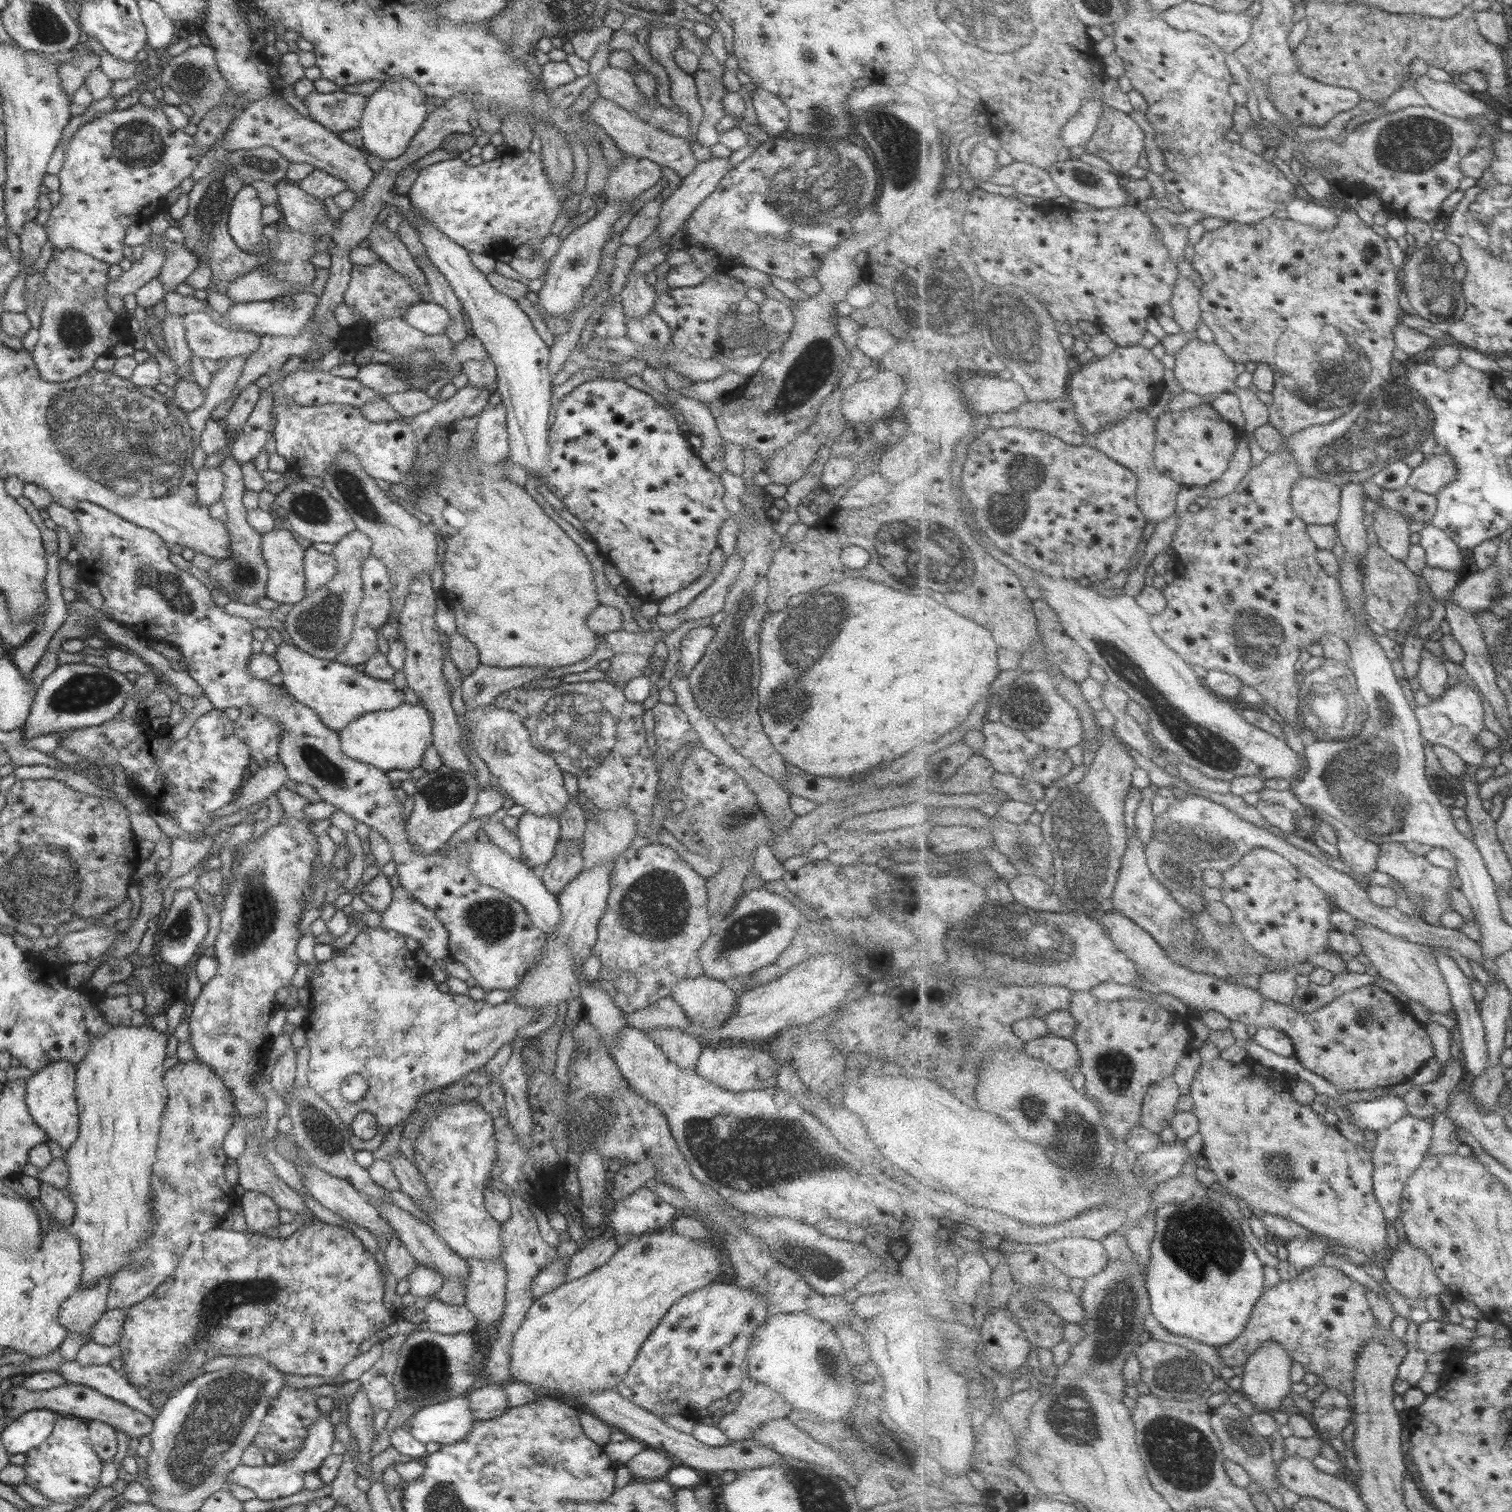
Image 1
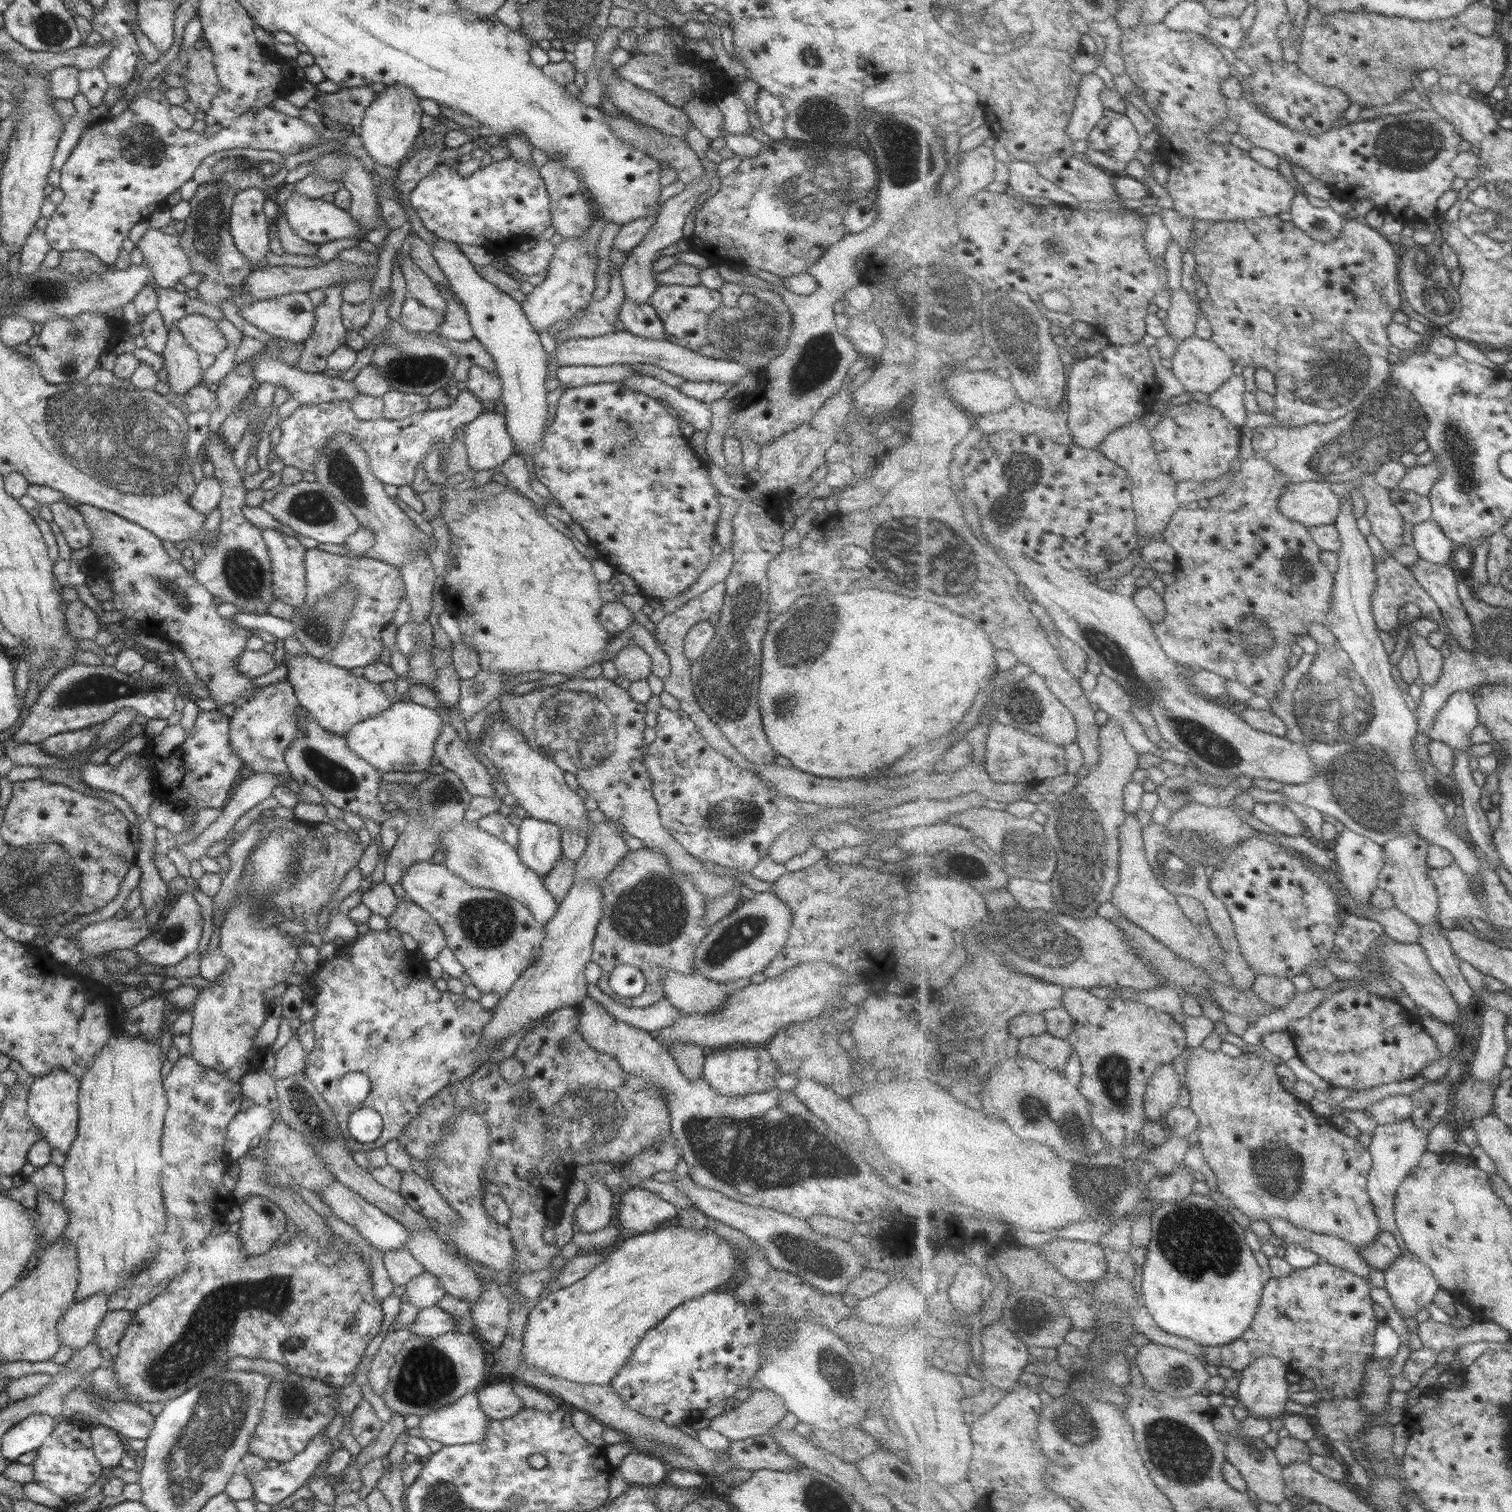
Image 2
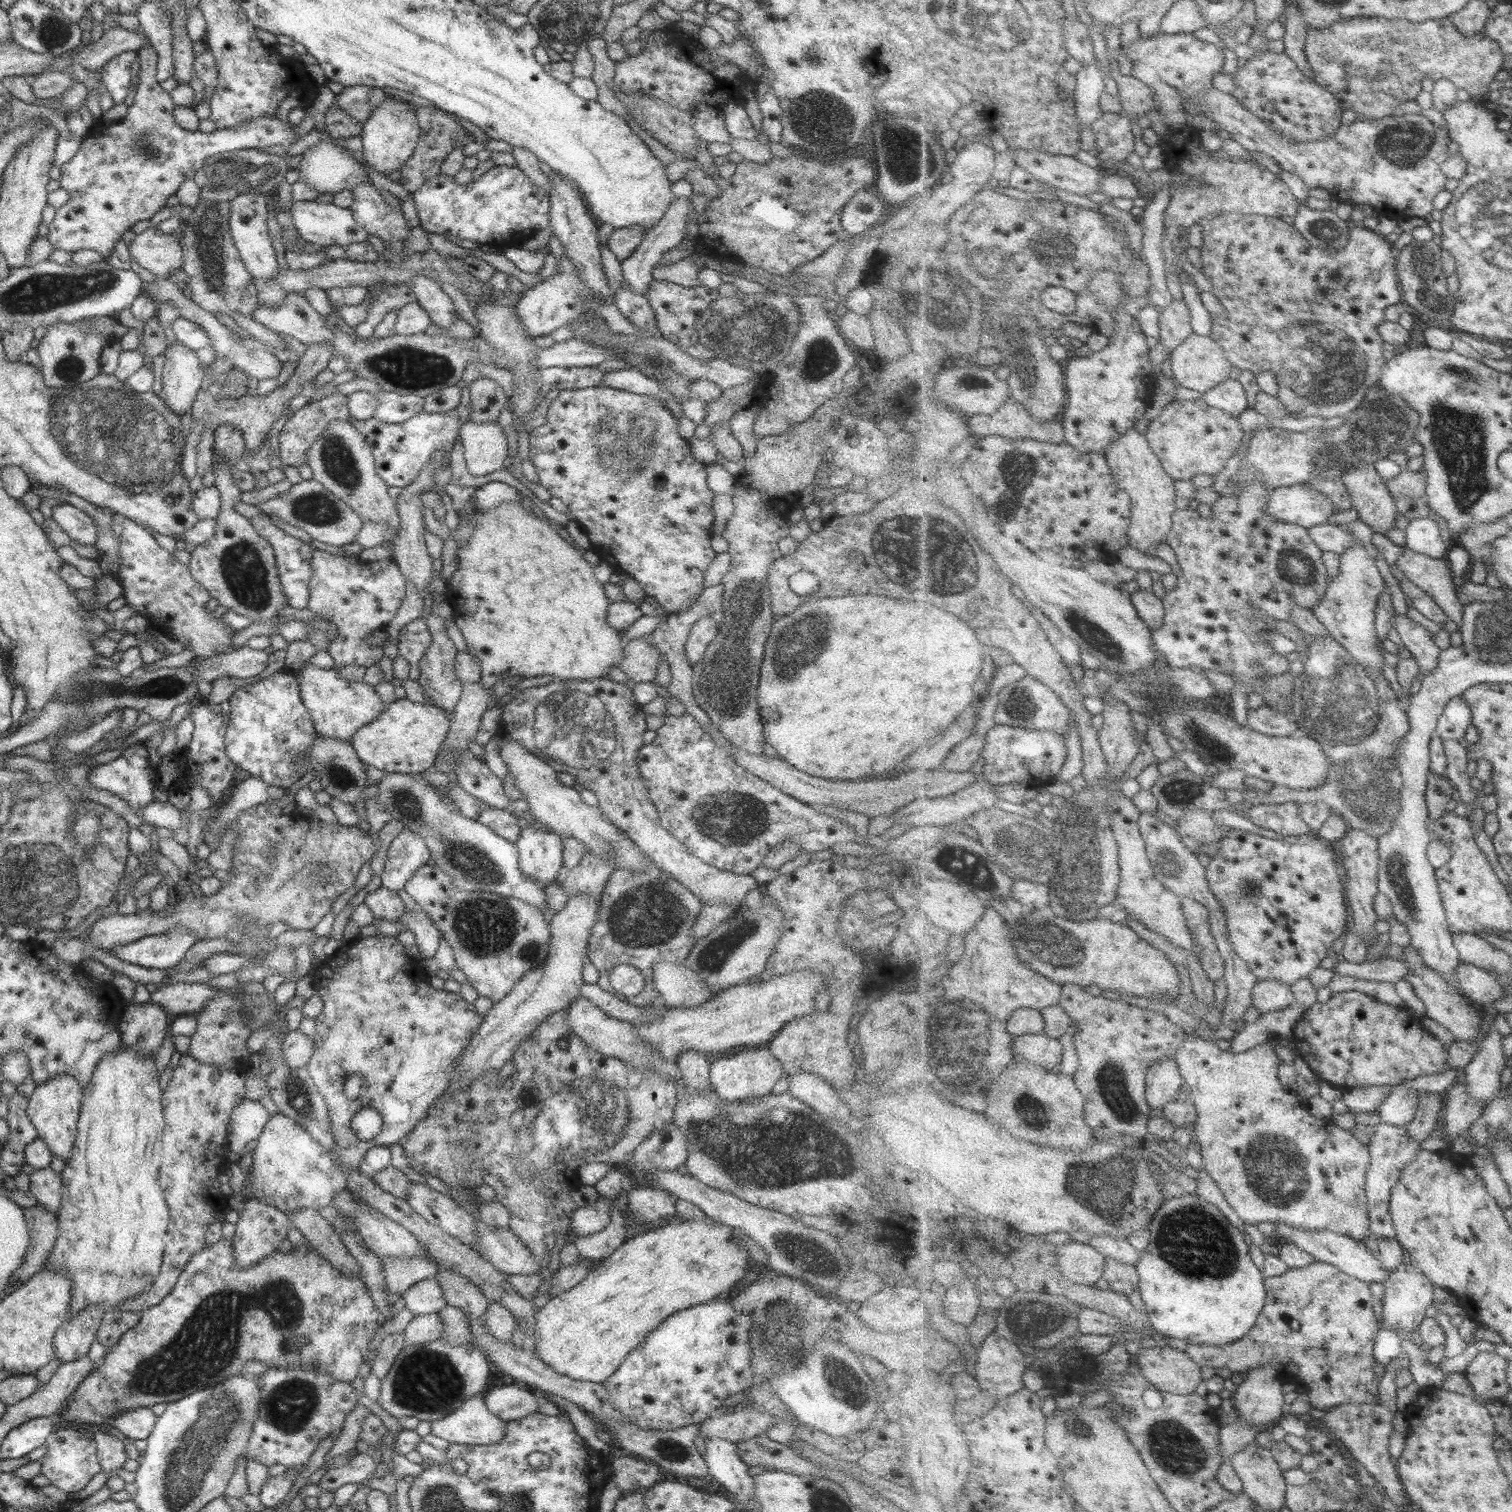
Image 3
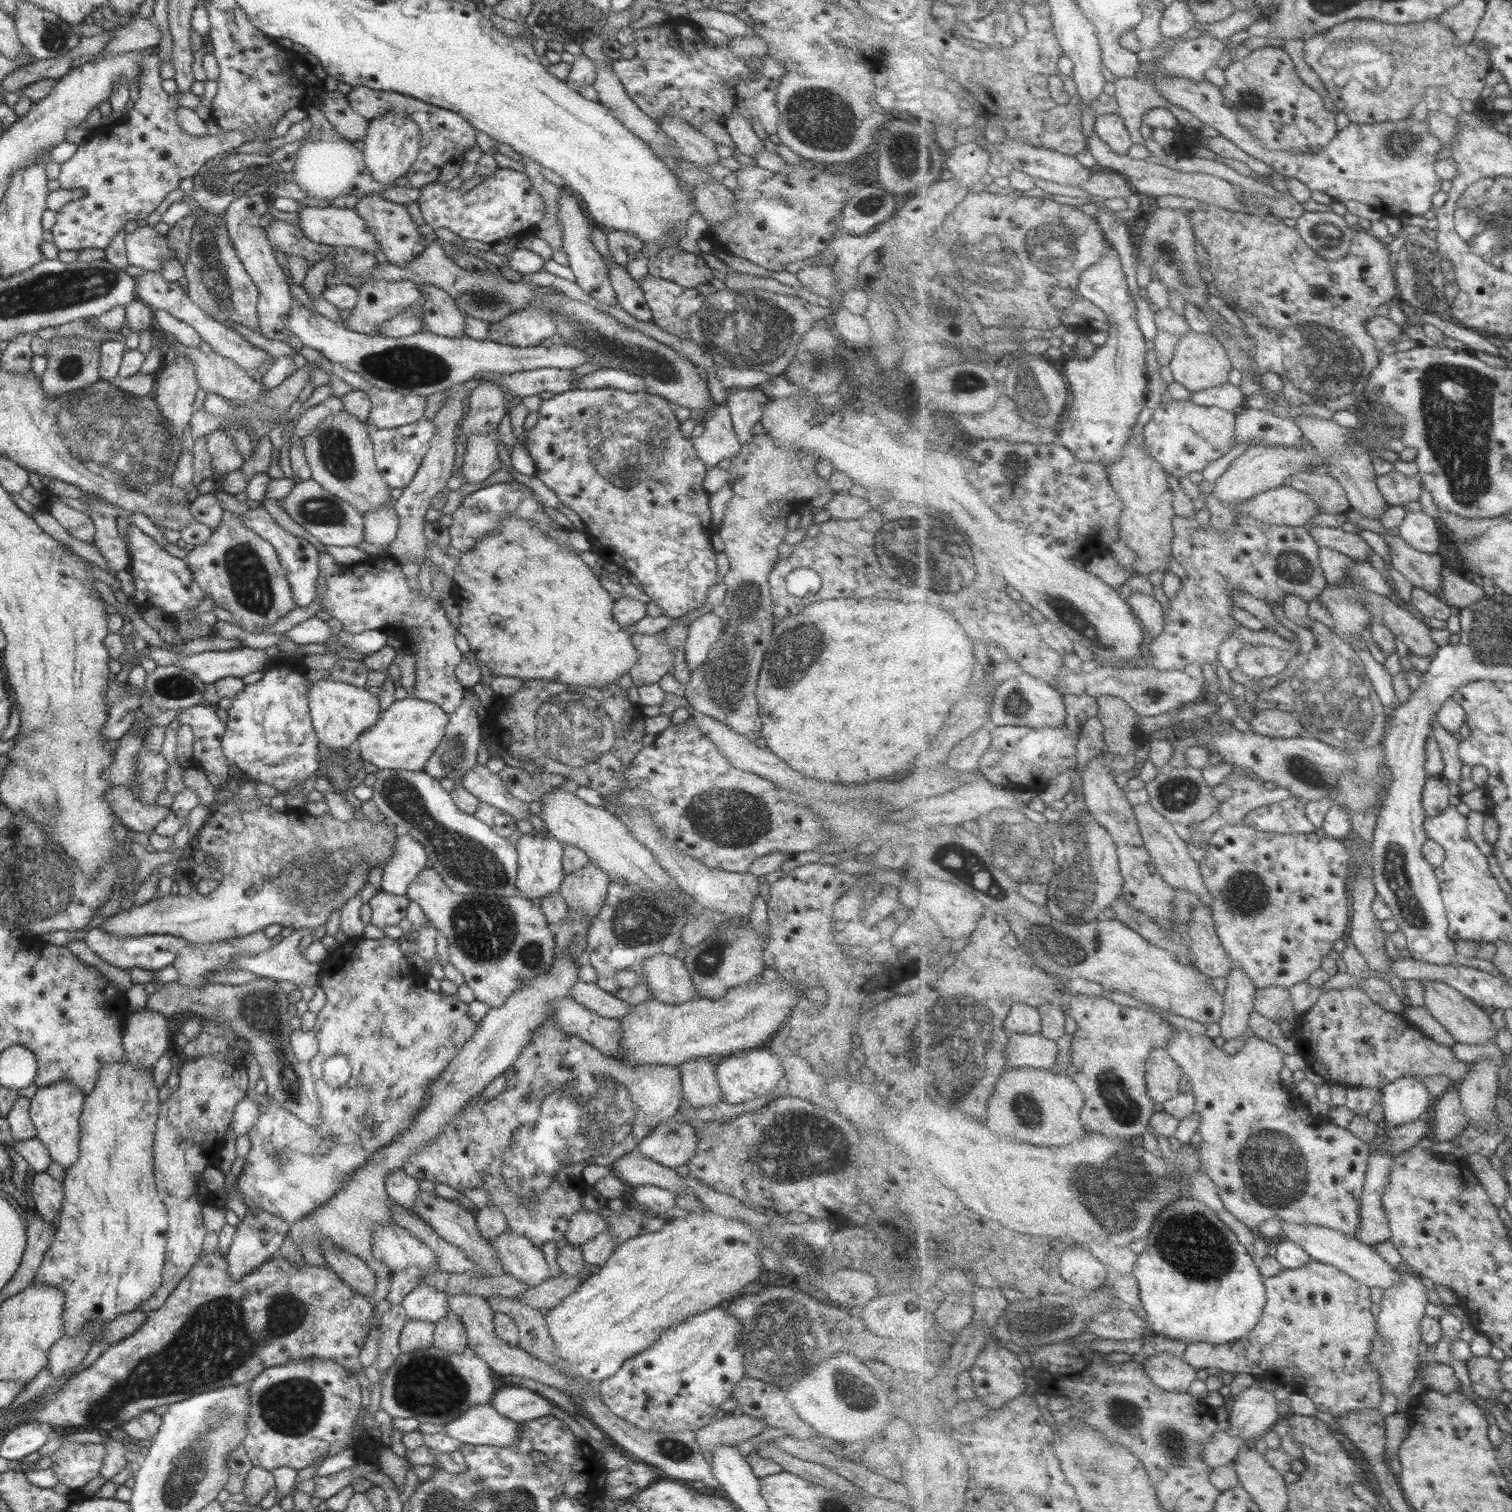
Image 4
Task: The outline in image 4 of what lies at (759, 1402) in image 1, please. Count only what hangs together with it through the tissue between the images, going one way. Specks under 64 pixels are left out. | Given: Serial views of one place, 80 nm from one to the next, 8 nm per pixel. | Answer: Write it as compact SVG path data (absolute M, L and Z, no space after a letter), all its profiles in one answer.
M746 1414L724 1417L698 1429L695 1432L696 1442L702 1454L706 1452L714 1454L713 1450L718 1445L738 1446L769 1428L766 1422L750 1418Z

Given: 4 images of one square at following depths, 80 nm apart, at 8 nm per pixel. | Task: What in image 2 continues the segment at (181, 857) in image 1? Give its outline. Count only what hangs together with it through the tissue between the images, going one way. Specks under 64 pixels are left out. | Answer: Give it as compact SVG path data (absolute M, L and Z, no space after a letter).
M255 773L254 775L249 776L237 787L236 792L234 792L234 795L231 796L227 805L224 807L223 813L216 819L216 821L197 837L194 837L193 841L178 845L177 848L179 848L179 851L189 860L190 863L192 860L199 860L201 856L206 854L206 850L208 850L210 846L216 844L216 842L225 840L228 832L233 830L235 824L241 819L241 816L244 813L252 810L252 808L257 805L261 805L262 801L269 801L273 803L273 790L277 786L287 785L287 782L288 780L279 777L274 773Z

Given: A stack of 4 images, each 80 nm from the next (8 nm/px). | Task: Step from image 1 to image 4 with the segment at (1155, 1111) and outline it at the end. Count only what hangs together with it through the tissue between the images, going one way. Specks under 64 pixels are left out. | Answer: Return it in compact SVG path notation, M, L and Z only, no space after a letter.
M1154 1049L1147 1069L1148 1087L1154 1102L1163 1104L1181 1093L1186 1074L1168 1049Z

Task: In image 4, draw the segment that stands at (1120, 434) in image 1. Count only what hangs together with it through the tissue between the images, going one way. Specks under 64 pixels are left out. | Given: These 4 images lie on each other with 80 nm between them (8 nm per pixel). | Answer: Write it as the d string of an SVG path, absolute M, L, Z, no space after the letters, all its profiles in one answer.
M1133 436L1130 444L1126 446L1124 458L1120 462L1116 462L1114 466L1110 466L1108 470L1116 492L1124 500L1124 515L1120 519L1122 541L1137 554L1138 559L1134 570L1148 577L1152 572L1166 573L1170 568L1170 558L1173 556L1174 537L1176 536L1175 520L1177 510L1174 509L1174 494L1170 489L1169 474L1152 455L1148 454L1148 451L1146 452L1146 449L1142 448L1141 442L1144 442L1144 439L1140 436Z

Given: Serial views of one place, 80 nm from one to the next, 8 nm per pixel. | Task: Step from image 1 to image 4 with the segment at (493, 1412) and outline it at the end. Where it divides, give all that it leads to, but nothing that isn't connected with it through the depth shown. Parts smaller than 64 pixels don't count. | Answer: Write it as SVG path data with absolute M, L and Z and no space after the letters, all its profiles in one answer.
M518 1385L508 1386L496 1392L489 1404L498 1414L518 1424L548 1416L555 1407L540 1394Z

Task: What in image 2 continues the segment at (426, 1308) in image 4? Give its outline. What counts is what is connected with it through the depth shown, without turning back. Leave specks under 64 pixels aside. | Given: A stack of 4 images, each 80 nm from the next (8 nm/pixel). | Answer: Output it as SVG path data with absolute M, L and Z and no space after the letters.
M428 1271L411 1278L406 1283L406 1295L416 1308L423 1308L436 1305L445 1295L445 1288L440 1279Z

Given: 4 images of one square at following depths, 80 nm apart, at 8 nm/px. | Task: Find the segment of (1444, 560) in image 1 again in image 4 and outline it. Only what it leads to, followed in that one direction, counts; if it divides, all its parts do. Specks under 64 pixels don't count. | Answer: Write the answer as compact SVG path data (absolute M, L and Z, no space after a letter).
M1407 511L1399 530L1414 548L1432 554L1441 552L1443 531L1426 512Z

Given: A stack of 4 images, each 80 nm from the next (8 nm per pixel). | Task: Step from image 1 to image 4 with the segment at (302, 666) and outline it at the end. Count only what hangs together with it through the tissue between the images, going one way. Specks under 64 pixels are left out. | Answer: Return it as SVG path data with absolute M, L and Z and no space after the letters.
M316 667L311 675L313 678L310 678L312 683L309 684L307 701L320 746L335 751L353 750L358 736L368 727L374 726L381 716L378 697L373 696L366 687L332 680L327 674L319 673Z

